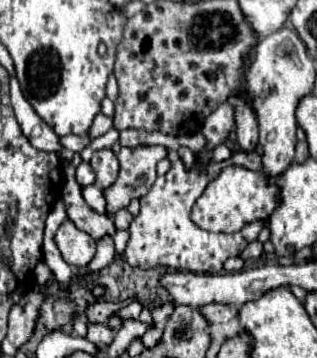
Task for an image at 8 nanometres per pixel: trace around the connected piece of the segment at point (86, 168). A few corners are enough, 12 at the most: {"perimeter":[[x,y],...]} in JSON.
{"perimeter":[[88,162],[76,168],[76,182],[80,186],[94,184],[92,166]]}

